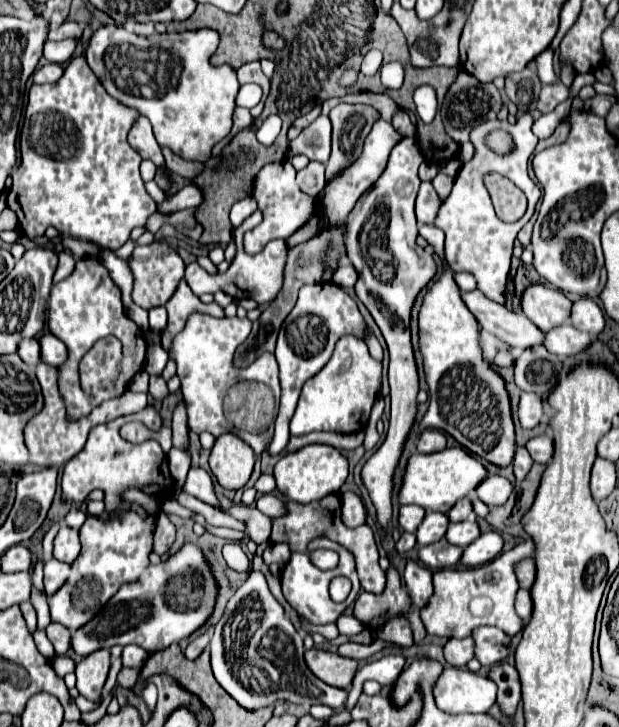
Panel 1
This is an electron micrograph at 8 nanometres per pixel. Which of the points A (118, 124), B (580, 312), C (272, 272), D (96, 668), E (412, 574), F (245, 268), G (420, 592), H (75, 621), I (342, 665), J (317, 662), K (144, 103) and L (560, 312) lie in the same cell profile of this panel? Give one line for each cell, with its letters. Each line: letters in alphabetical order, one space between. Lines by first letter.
A
B
C F
D
E G
H
I J
K
L

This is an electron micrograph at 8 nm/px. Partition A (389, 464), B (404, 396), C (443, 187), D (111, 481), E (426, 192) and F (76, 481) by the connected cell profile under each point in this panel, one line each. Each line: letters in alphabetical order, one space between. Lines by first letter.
A B
C
D F
E

